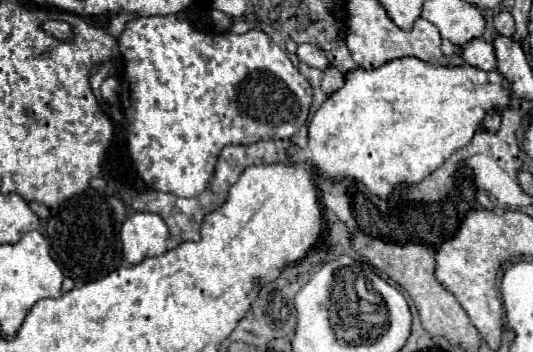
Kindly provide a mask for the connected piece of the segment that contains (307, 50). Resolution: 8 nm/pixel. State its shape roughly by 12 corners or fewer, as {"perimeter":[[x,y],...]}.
{"perimeter":[[312,44],[298,46],[298,60],[328,70],[328,58]]}

